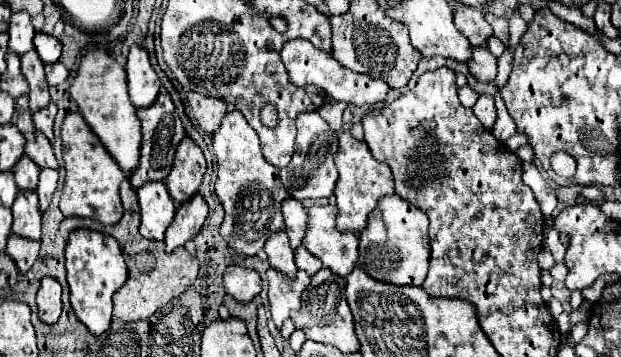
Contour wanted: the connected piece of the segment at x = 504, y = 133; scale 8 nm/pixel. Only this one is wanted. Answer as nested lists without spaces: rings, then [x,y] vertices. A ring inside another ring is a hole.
[[[499,88],[496,89],[494,102],[497,109],[497,119],[492,129],[492,134],[500,142],[505,142],[517,132],[517,127],[505,107]]]

